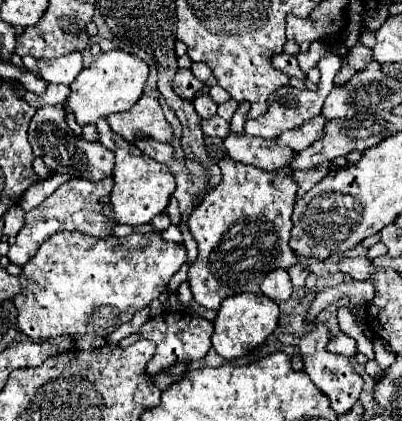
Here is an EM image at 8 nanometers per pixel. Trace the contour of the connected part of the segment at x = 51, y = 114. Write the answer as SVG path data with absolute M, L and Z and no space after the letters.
M44 105L40 111L36 111L36 115L30 121L30 129L28 129L34 155L40 157L52 173L66 173L66 175L88 179L88 181L102 181L110 177L112 167L114 167L112 151L104 149L102 143L98 141L86 141L84 137L74 135L74 131L66 127L68 125L66 125L64 105L54 105L54 107Z

